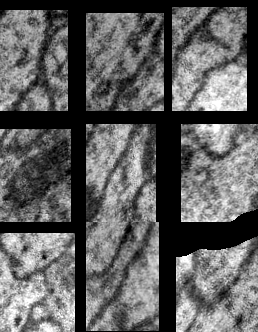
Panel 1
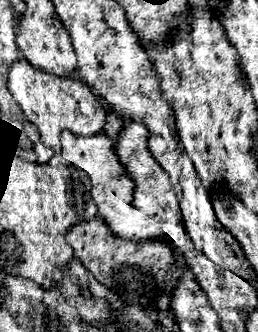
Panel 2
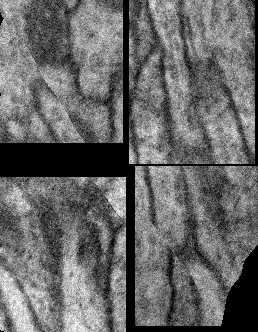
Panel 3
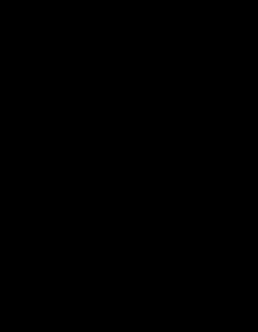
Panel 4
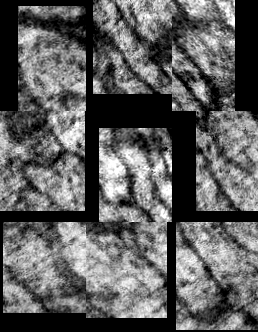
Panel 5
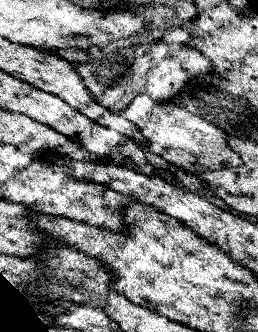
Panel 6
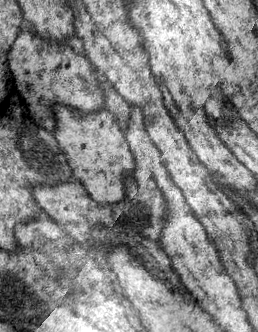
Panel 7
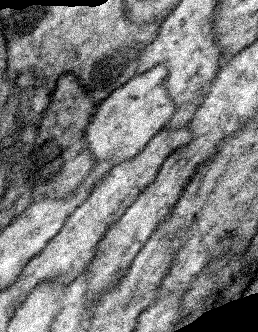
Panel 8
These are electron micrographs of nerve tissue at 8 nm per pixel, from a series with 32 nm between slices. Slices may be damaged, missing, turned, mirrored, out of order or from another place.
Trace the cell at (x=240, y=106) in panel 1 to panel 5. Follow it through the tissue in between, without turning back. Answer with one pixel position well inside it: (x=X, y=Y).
(x=72, y=113)

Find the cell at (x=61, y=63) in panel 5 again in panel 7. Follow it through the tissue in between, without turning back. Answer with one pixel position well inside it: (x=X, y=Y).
(x=48, y=74)

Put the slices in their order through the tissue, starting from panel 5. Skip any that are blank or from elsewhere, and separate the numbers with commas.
5, 6, 3, 7, 8, 2, 1

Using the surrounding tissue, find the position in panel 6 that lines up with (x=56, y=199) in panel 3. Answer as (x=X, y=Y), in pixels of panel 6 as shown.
(x=132, y=23)

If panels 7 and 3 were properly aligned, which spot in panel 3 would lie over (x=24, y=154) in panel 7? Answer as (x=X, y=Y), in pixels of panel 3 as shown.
(x=31, y=27)

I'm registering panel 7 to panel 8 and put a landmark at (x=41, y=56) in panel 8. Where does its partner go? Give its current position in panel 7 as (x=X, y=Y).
(x=10, y=213)

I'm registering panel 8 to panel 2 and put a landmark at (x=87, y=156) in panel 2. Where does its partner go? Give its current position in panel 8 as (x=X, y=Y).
(x=146, y=107)

